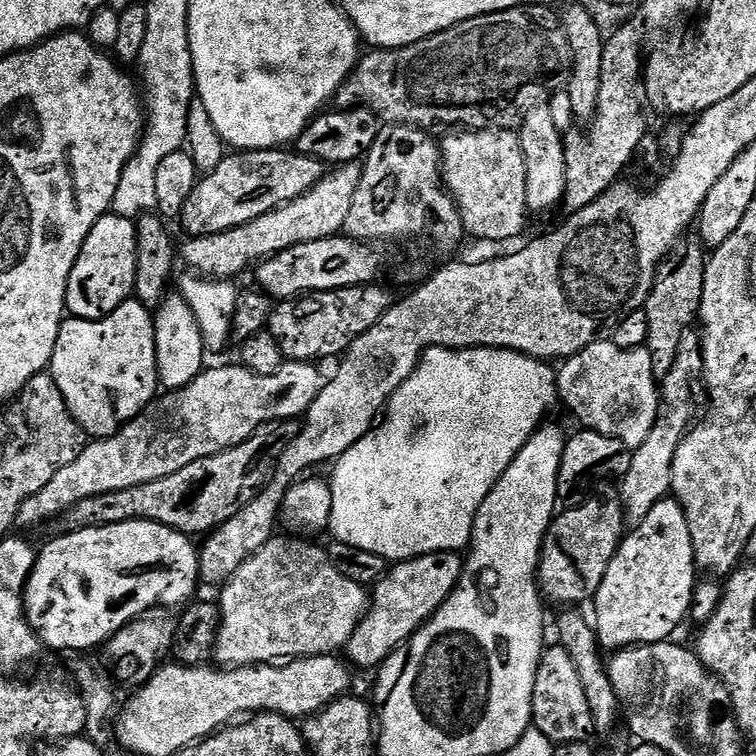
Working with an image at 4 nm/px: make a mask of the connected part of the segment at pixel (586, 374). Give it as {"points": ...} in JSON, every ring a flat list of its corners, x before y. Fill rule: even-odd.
{"points":[[605,338,568,357,555,373,559,399,590,432,618,438,630,449,638,449,656,425,662,408,658,377,652,370,647,347,622,350]]}

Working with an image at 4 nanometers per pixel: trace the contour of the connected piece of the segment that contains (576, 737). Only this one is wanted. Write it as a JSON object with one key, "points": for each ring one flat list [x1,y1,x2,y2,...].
{"points":[[562,646,555,647,549,647,540,657,534,682,532,722,536,729,552,740,553,745,583,744,594,732,590,705,586,703,586,690,582,690,582,678,578,678,572,655]]}

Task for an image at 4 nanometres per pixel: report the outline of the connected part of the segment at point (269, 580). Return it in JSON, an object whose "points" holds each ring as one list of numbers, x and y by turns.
{"points":[[287,534,273,535,271,540,265,542,260,549,244,560,238,570,223,585,224,593,218,599,220,609,220,633,216,639,216,651,214,660,217,665,226,668,251,668,254,664,271,664,273,662,284,662,289,658,299,658,302,656,330,656,347,649,350,638,354,630,360,624,360,620,365,616,370,607,370,596,365,585,358,582,350,582,332,565,332,559,328,557,327,551,323,547,319,548,316,542,311,539,297,539,295,536]]}

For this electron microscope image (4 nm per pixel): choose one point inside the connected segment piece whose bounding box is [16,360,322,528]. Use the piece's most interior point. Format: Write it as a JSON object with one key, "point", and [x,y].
{"point":[223,406]}

